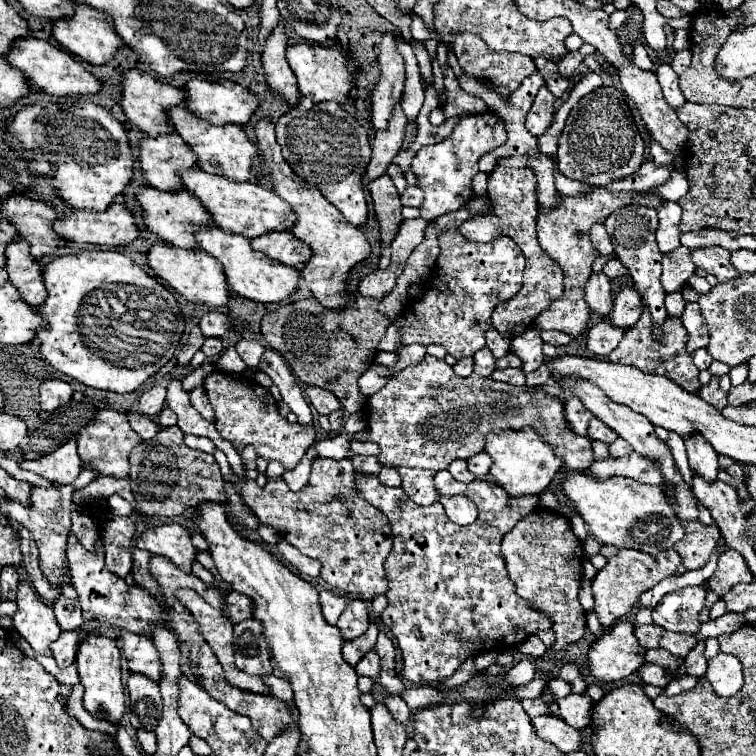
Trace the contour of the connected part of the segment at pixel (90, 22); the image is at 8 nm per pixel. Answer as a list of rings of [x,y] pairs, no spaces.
[[[78,4],[76,6],[76,14],[72,20],[56,20],[54,22],[54,38],[74,56],[86,60],[88,64],[94,64],[94,66],[102,66],[102,64],[108,64],[116,50],[124,46],[124,40],[116,34],[108,14],[100,12],[100,10],[94,10],[86,4]]]

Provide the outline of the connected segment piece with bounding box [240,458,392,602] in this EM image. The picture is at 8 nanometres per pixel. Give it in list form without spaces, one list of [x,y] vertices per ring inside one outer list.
[[[316,458],[310,480],[300,492],[288,490],[284,480],[270,480],[262,490],[254,480],[244,480],[240,482],[242,498],[262,524],[276,528],[280,538],[322,564],[322,580],[370,602],[388,590],[384,560],[392,548],[392,528],[378,508],[358,496],[354,478],[342,478],[336,470],[354,470],[352,460]]]

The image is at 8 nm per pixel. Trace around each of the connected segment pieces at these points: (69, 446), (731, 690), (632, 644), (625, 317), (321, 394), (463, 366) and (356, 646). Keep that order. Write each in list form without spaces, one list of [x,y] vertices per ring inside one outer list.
[[[68,440],[64,446],[60,446],[52,454],[42,456],[38,460],[24,460],[18,466],[54,484],[72,484],[82,470],[82,462],[76,452],[76,440]]]
[[[718,652],[718,656],[708,660],[704,676],[718,696],[732,696],[742,688],[742,664],[736,656],[724,652]]]
[[[620,620],[588,650],[590,672],[602,682],[630,676],[644,664],[646,650],[634,636],[634,624]]]
[[[622,288],[616,298],[612,312],[608,314],[606,322],[610,322],[616,328],[630,328],[642,314],[642,298],[634,288]]]
[[[306,388],[306,398],[316,408],[318,414],[330,414],[330,412],[342,408],[338,398],[324,388]]]
[[[464,358],[464,360],[458,360],[456,362],[456,366],[454,366],[454,372],[458,374],[458,376],[470,376],[472,374],[472,370],[474,370],[474,358]]]
[[[370,624],[368,630],[364,632],[364,636],[360,638],[354,638],[350,642],[344,642],[344,648],[342,648],[342,654],[344,654],[344,660],[350,664],[350,666],[356,666],[358,660],[370,652],[376,644],[376,636],[378,636],[378,626],[376,624]]]

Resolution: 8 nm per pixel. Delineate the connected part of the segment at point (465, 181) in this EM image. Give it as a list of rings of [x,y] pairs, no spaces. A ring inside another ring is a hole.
[[[482,112],[478,116],[462,114],[460,122],[454,126],[450,138],[434,146],[422,146],[412,160],[412,170],[416,174],[416,186],[424,190],[424,202],[420,206],[420,216],[426,222],[434,222],[438,216],[450,214],[462,208],[470,200],[472,178],[478,174],[478,160],[506,142],[504,120],[496,118],[492,112]]]

